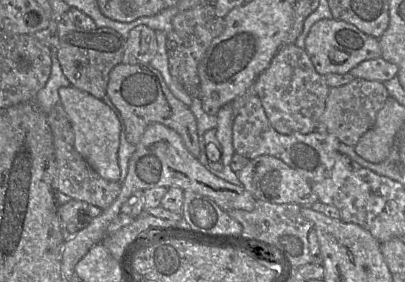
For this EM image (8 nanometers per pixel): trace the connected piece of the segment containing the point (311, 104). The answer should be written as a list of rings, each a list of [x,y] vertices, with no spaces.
[[[295,44],[282,46],[277,51],[269,66],[258,75],[252,88],[271,126],[281,134],[315,131],[330,89],[325,77],[316,72],[304,48]]]

